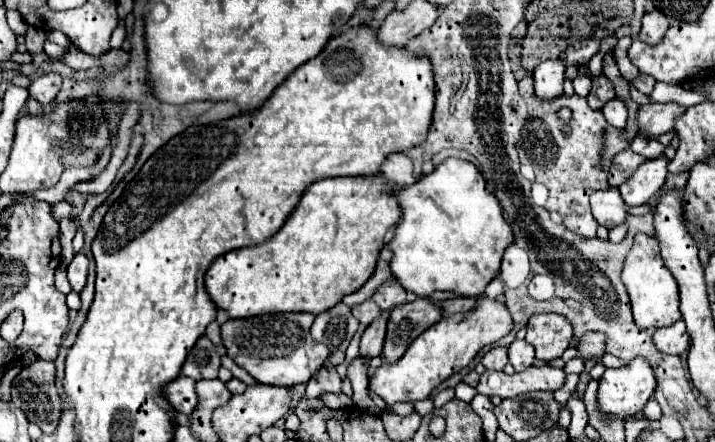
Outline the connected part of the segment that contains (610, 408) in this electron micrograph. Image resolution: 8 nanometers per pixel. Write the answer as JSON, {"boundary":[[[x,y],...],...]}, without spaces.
{"boundary":[[[634,358],[622,368],[606,368],[600,378],[598,404],[612,416],[634,416],[642,412],[656,390],[656,378],[646,358]]]}

